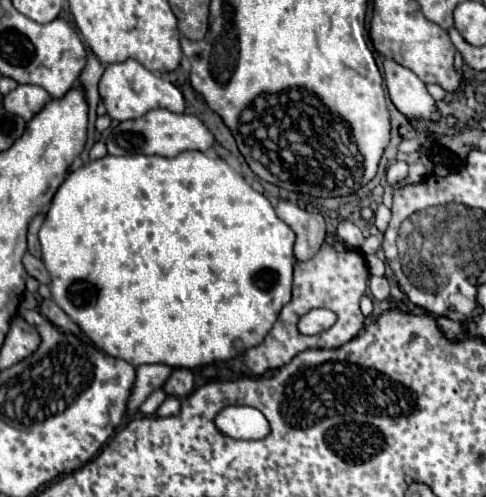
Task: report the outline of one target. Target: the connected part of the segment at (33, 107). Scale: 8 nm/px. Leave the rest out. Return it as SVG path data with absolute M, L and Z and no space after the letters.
M17 85L17 89L3 97L3 107L9 113L29 121L35 113L39 113L39 109L43 109L49 99L49 93L39 85Z

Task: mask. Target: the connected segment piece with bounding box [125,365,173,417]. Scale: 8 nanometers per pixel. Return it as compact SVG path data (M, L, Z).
M139 365L137 367L137 377L135 377L135 385L131 389L131 395L127 399L127 417L135 415L139 411L139 405L151 395L151 391L159 389L165 379L169 377L173 369L167 365Z

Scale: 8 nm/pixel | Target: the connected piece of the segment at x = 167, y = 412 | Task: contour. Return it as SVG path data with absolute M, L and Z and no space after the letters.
M167 397L167 399L163 401L163 405L157 409L157 415L159 415L159 417L171 417L171 415L179 413L179 409L181 409L179 399L177 399L177 397Z

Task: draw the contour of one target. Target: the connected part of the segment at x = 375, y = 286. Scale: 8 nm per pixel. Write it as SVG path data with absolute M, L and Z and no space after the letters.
M371 277L369 279L369 289L377 301L389 299L389 281L385 277Z

